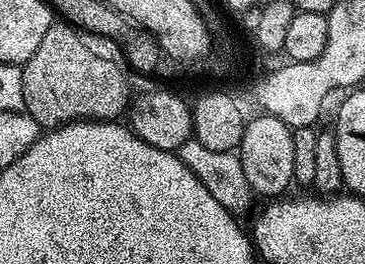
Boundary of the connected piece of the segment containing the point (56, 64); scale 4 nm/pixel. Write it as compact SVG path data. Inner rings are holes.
M55 20L44 32L44 40L40 40L40 48L32 52L32 56L22 66L23 104L28 112L42 128L57 128L67 122L79 120L118 120L127 113L132 101L130 86L126 83L127 71L118 67L114 58L109 58L104 51L98 50L99 43L93 34L83 34L71 26L69 22Z

